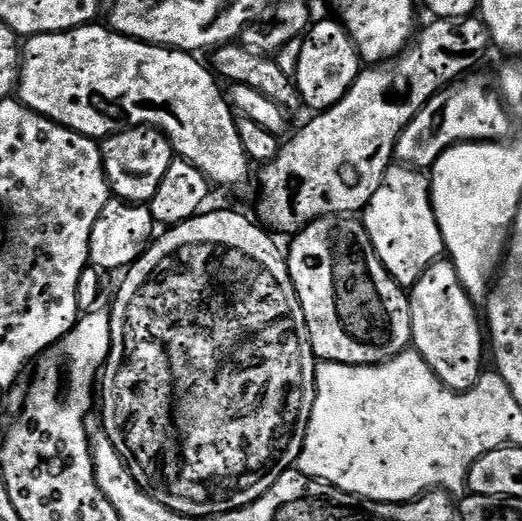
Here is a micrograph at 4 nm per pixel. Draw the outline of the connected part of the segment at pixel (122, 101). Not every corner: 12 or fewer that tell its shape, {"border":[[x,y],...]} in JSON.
{"border":[[33,34],[18,98],[97,140],[164,131],[209,183],[250,159],[195,53]]}

